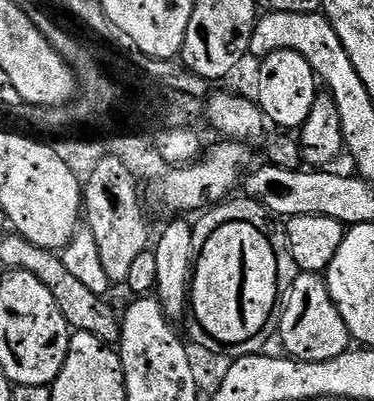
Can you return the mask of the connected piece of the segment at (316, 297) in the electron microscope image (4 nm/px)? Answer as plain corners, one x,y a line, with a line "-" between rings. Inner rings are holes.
299,272
291,284
291,293
281,304
283,317
279,320
279,340
288,357
305,362
325,362
337,358
352,347
351,331
345,326
341,314
327,290
327,281
313,272

